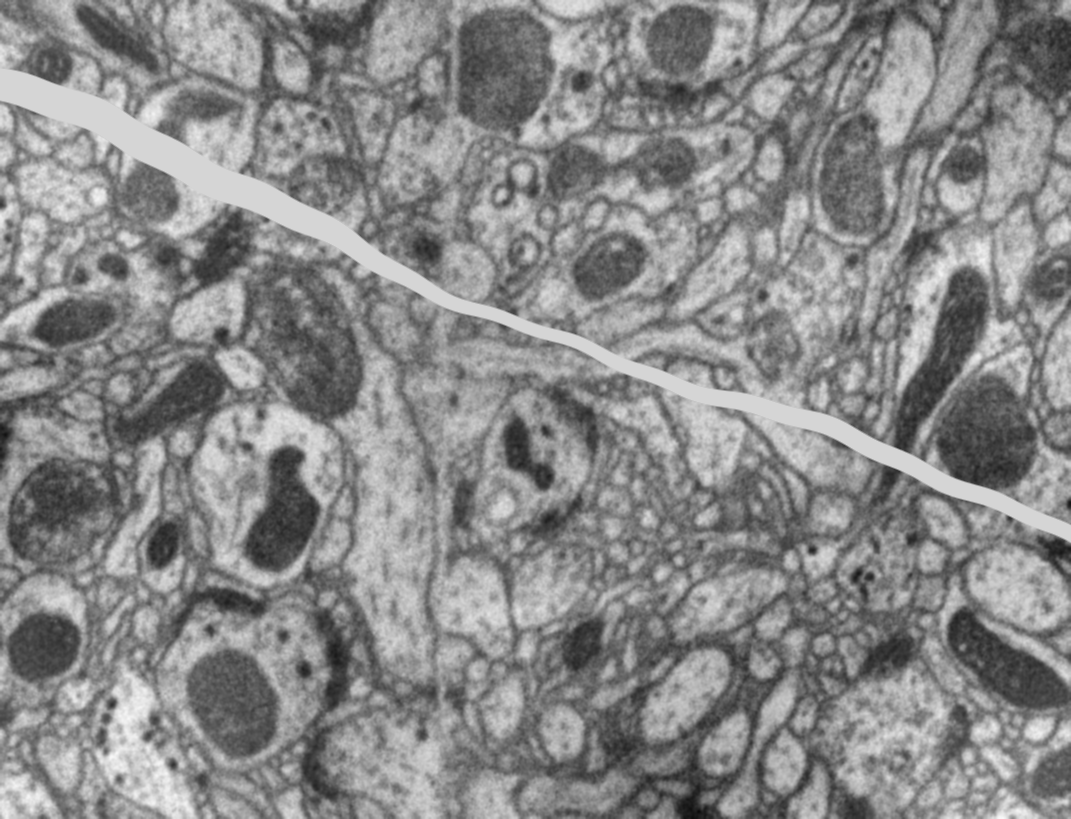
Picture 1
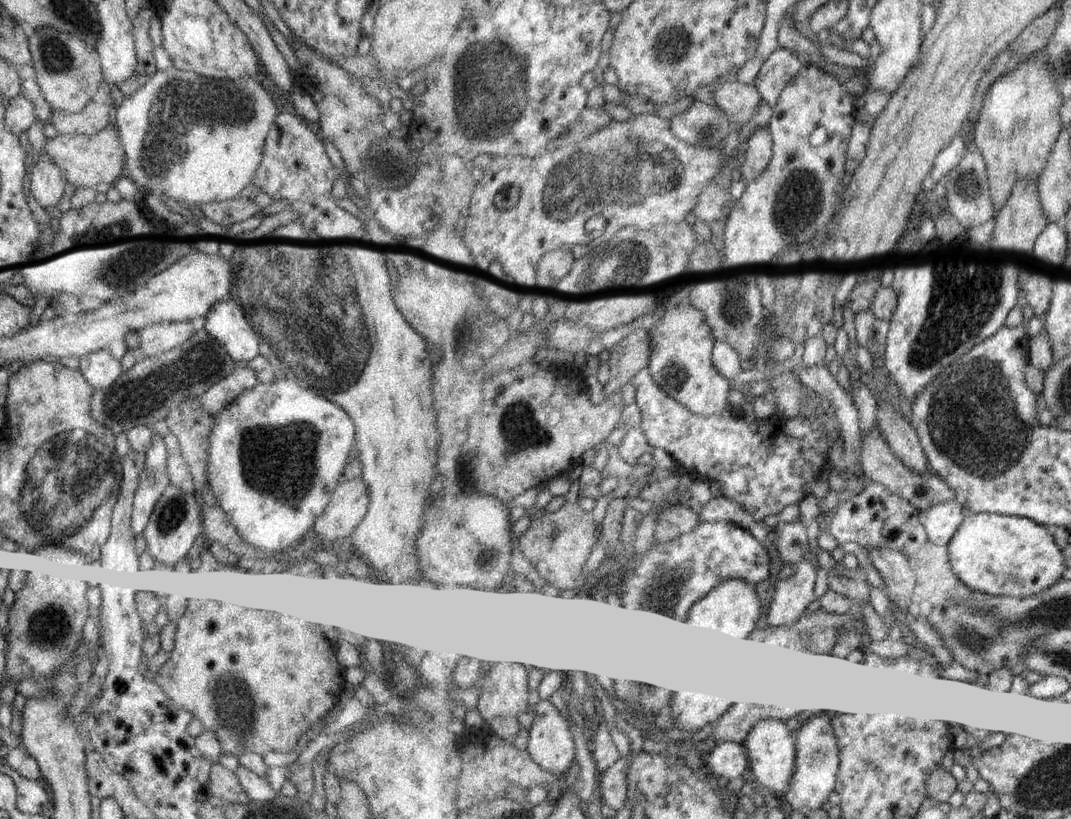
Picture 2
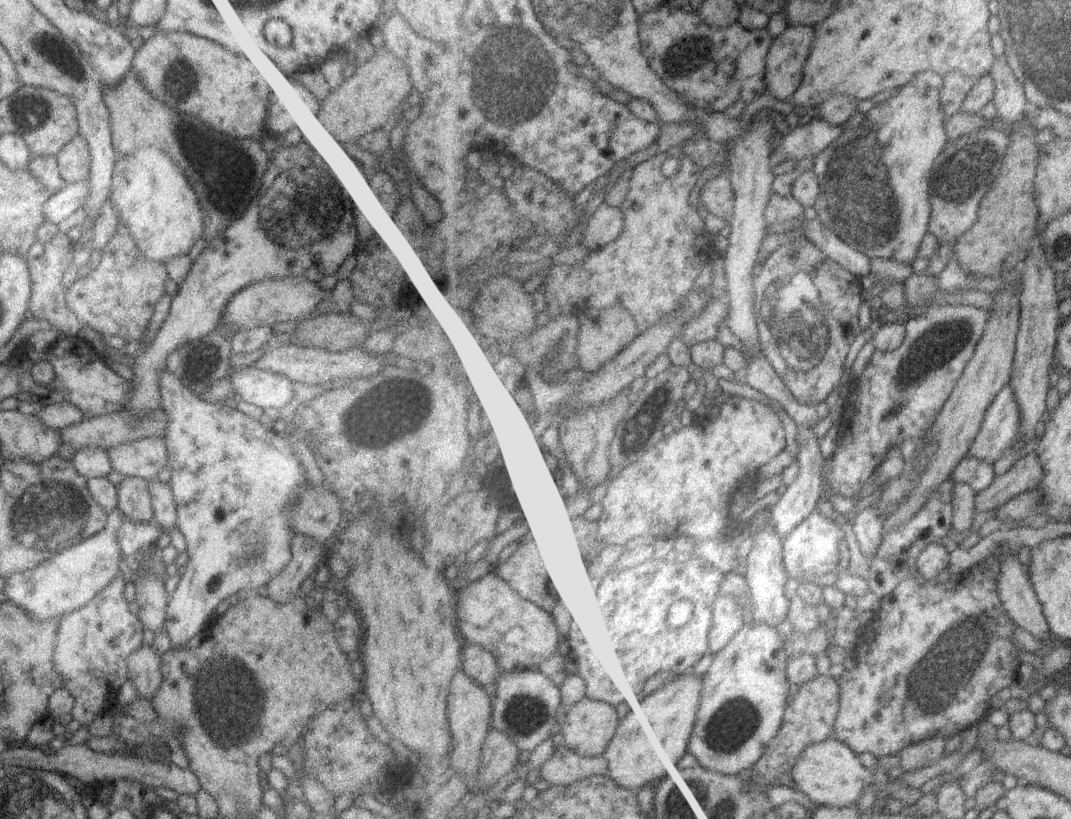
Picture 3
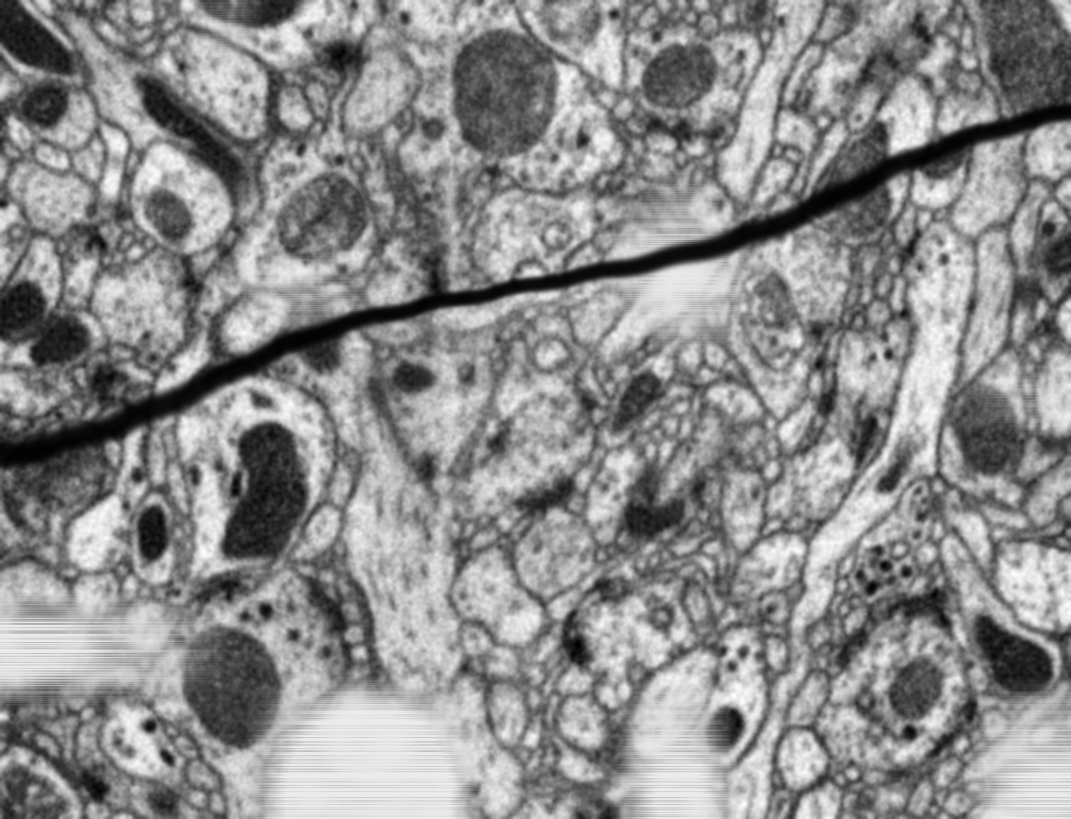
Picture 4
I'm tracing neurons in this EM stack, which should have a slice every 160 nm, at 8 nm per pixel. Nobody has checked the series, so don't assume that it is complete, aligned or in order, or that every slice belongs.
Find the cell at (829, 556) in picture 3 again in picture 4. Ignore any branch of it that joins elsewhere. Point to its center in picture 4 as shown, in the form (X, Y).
(776, 564)

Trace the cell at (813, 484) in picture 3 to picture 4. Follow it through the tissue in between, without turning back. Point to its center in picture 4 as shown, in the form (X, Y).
(789, 434)

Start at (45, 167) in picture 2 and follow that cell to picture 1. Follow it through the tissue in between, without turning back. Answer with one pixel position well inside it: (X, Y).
(22, 283)

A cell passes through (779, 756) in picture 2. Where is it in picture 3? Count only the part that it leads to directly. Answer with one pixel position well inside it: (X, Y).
(830, 774)

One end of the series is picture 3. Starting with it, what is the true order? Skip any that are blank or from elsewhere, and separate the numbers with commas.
3, 4, 1, 2

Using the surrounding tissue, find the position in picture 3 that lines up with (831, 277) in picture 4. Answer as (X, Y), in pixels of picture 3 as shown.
(848, 296)

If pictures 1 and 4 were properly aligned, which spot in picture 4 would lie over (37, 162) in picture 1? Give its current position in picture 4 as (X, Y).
(47, 159)

